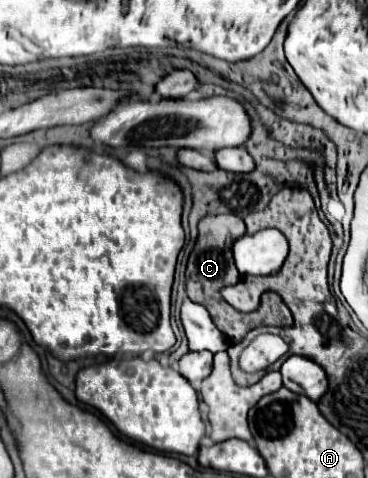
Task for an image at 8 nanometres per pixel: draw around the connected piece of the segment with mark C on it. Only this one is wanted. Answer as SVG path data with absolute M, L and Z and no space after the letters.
M220 214L220 216L206 216L200 220L198 224L198 240L194 244L194 250L188 258L188 268L186 268L186 292L188 298L202 304L214 324L220 328L220 332L224 336L228 336L228 340L232 344L240 342L252 328L258 326L290 326L292 324L292 314L290 310L284 306L282 298L276 294L276 306L270 306L270 310L256 310L250 314L238 312L234 310L220 294L220 290L224 286L236 284L240 278L240 272L234 266L234 258L232 258L232 244L242 238L246 234L246 226L242 218L236 218L234 214Z

